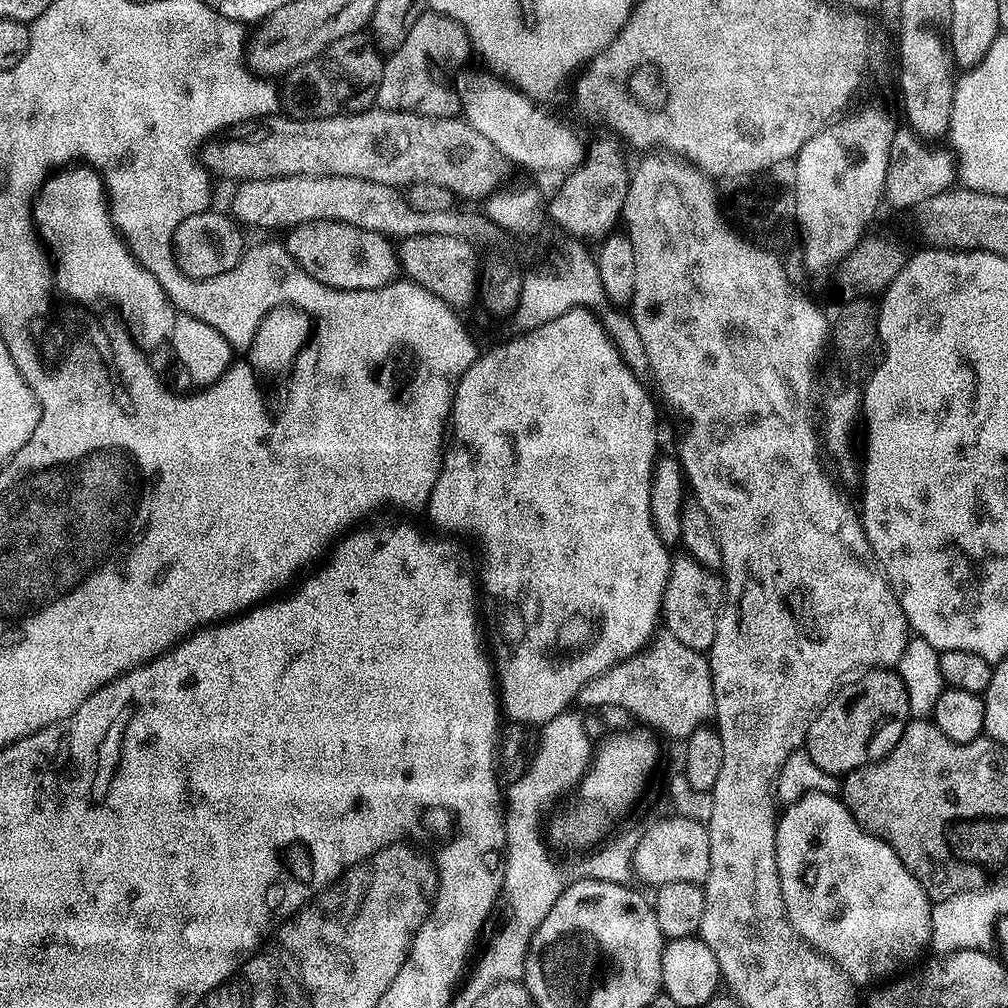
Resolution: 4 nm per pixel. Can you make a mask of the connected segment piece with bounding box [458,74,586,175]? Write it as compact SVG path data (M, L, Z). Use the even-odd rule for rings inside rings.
M495 75L468 76L459 85L458 91L462 97L462 116L468 121L478 134L494 143L495 148L504 156L509 163L520 165L536 172L552 172L554 174L567 174L586 159L585 141L580 141L580 136L572 128L567 128L560 121L540 109L541 105L527 96L525 92L518 91L511 84L497 78Z

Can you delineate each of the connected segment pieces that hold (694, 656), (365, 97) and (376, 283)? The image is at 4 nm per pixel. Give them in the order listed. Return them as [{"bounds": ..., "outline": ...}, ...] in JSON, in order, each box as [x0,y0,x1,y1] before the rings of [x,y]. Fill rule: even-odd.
[{"bounds":[577,630,717,740],"outline":[[[666,630],[657,633],[656,636],[652,638],[651,642],[642,651],[636,653],[635,656],[632,656],[630,659],[620,661],[614,667],[600,674],[598,678],[591,679],[590,682],[588,682],[579,692],[577,701],[579,704],[581,703],[588,708],[592,708],[588,710],[600,710],[596,708],[620,708],[640,718],[644,723],[664,732],[666,735],[672,738],[681,738],[681,740],[690,736],[693,729],[703,727],[706,723],[713,721],[715,719],[717,708],[717,702],[713,694],[713,676],[712,671],[709,668],[707,655],[703,652],[691,650],[690,646],[683,645],[678,638],[674,638],[674,636]]]},{"bounds":[282,34,385,118],"outline":[[[350,34],[346,38],[338,38],[338,42],[331,44],[320,56],[315,56],[310,62],[286,73],[282,80],[284,83],[284,88],[282,84],[283,107],[286,109],[287,115],[297,118],[322,118],[350,112],[367,112],[376,104],[384,62],[385,57],[371,35]]]},{"bounds":[287,220,402,290],"outline":[[[316,220],[287,233],[288,252],[308,274],[338,290],[374,290],[391,284],[402,272],[398,248],[389,237],[346,222]]]}]

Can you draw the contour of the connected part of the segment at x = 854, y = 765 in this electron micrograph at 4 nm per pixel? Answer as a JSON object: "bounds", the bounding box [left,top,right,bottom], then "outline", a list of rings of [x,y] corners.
{"bounds":[806,667,910,778],"outline":[[[875,667],[863,675],[853,684],[845,683],[833,695],[816,713],[808,731],[806,751],[809,758],[837,778],[890,754],[910,719],[906,686],[899,671]]]}

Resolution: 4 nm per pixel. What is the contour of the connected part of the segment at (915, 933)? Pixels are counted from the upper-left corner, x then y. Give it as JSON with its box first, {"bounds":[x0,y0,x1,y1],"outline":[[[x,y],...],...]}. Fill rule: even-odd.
{"bounds":[776,792,932,986],"outline":[[[807,792],[800,800],[791,801],[788,808],[779,813],[776,822],[776,861],[778,862],[778,882],[782,886],[782,902],[786,906],[788,921],[792,931],[808,943],[816,951],[821,952],[825,958],[832,960],[848,975],[849,980],[857,986],[863,984],[875,985],[877,982],[887,981],[897,974],[903,973],[907,964],[912,964],[923,954],[932,942],[932,904],[924,887],[902,866],[898,854],[886,842],[882,842],[877,836],[872,836],[862,825],[850,814],[850,810],[844,804],[843,799],[836,796],[828,796],[825,792]]]}

